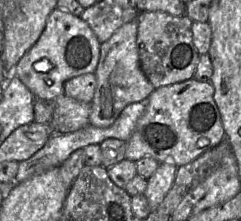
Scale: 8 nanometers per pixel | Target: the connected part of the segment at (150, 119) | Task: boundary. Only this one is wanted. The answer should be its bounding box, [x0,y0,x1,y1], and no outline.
[125,78,225,167]

